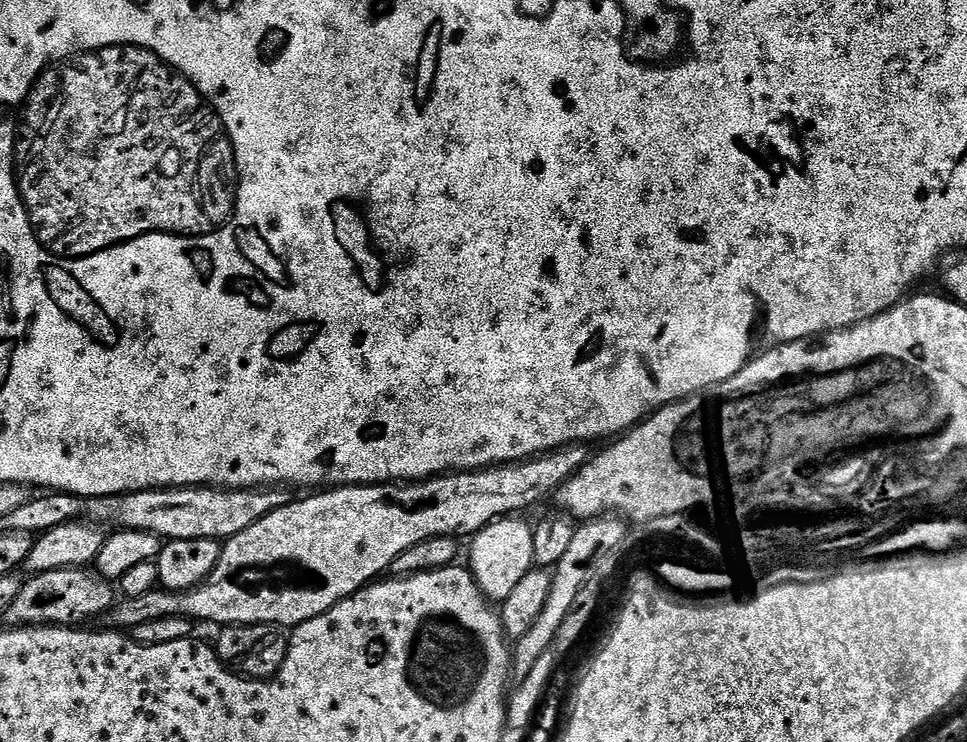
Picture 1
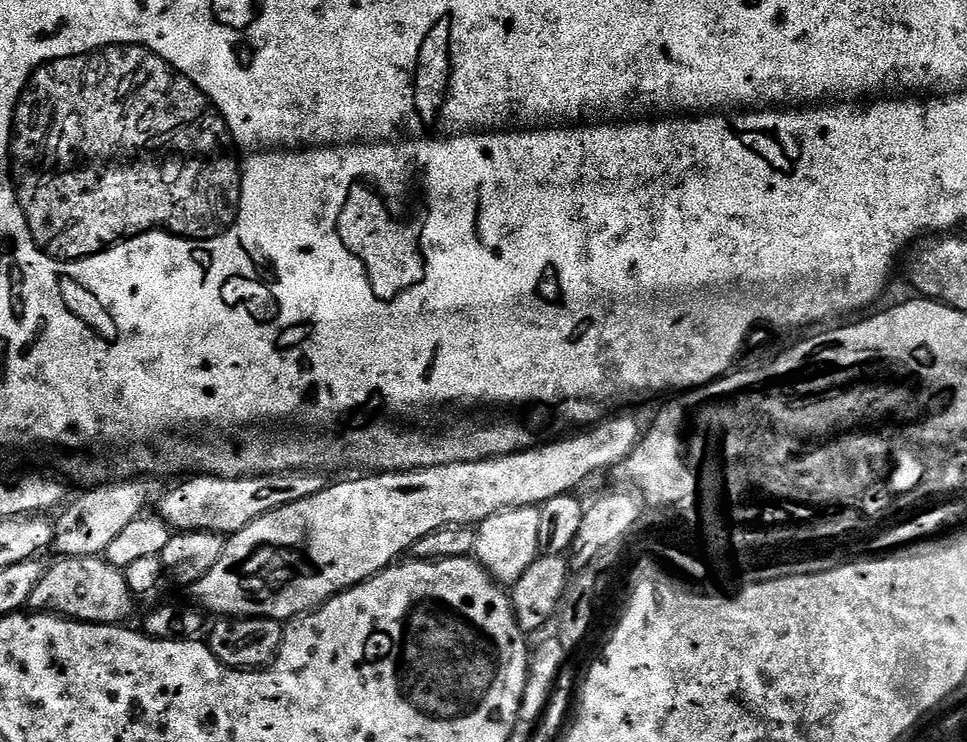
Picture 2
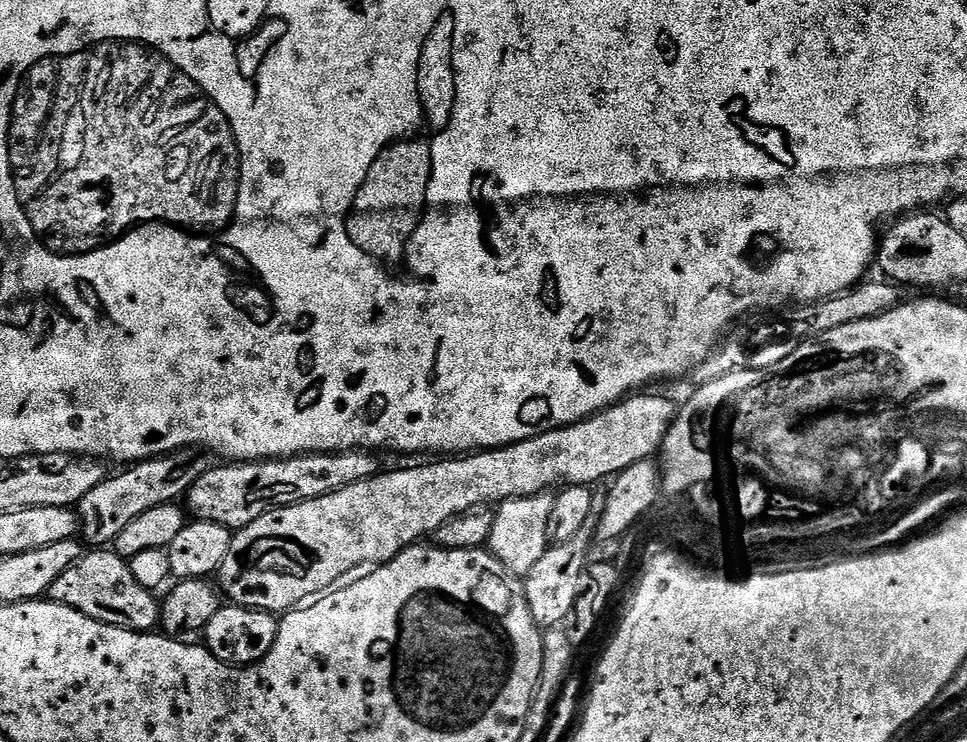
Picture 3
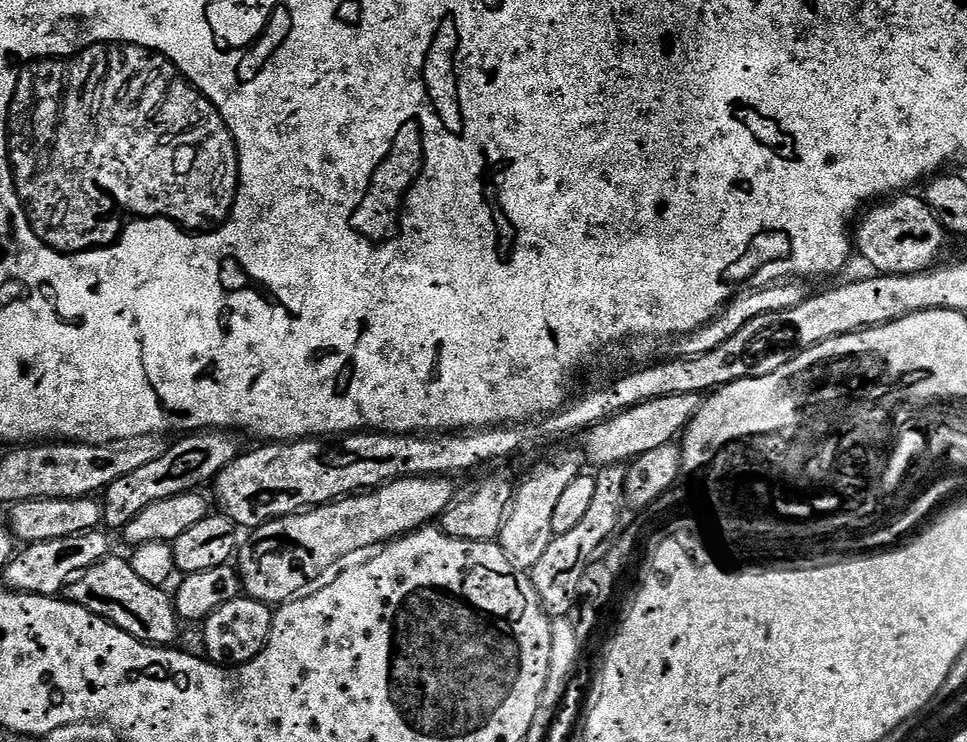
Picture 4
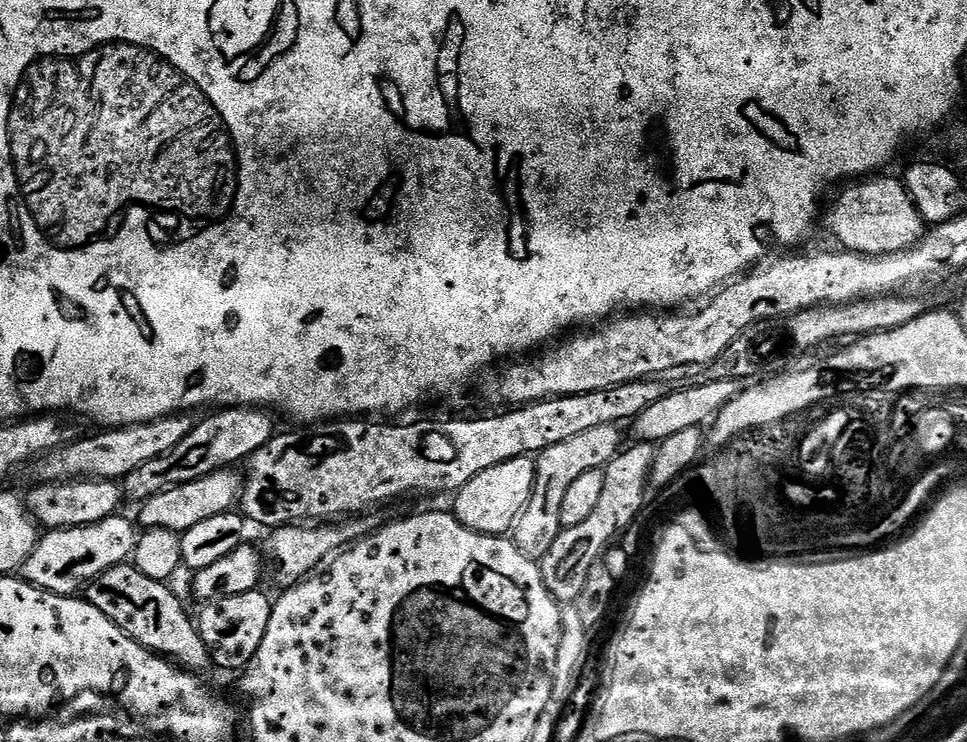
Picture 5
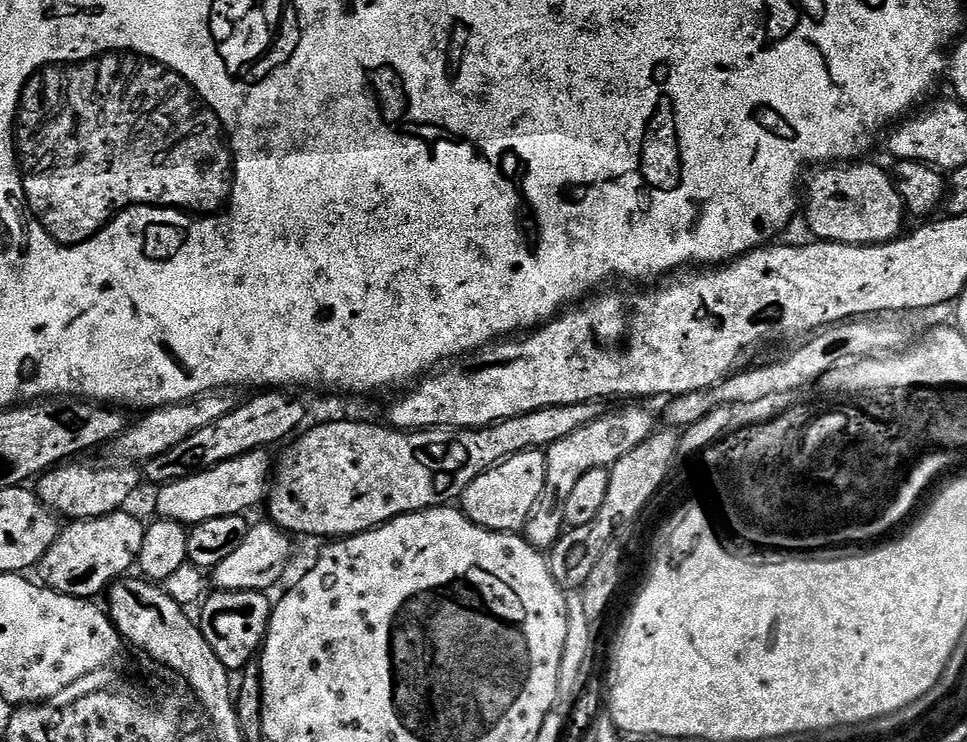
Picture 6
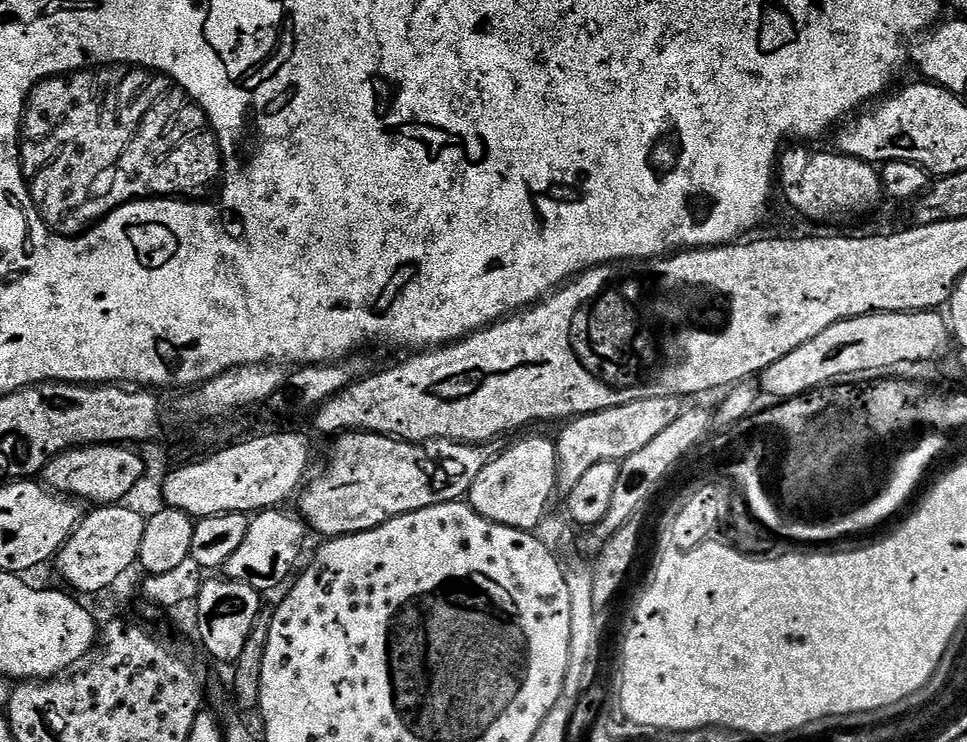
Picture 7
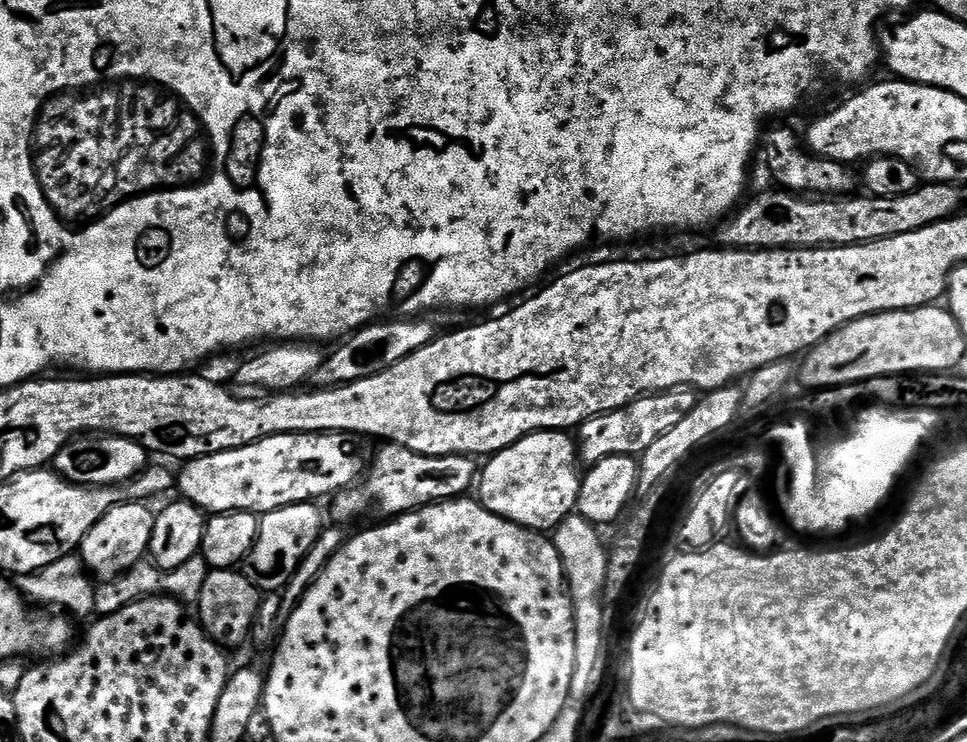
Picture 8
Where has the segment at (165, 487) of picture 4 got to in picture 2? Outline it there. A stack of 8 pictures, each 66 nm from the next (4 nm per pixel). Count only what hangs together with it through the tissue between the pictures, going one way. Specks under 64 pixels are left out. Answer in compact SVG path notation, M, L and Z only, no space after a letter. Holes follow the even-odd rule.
M124 478L119 482L104 482L93 487L96 488L93 492L78 497L76 501L73 499L59 513L61 516L56 524L54 541L54 552L57 552L55 555L60 558L104 556L110 542L114 542L114 538L118 538L118 534L122 534L122 530L126 530L126 526L130 526L130 522L141 519L159 500L162 485L156 480L159 479Z

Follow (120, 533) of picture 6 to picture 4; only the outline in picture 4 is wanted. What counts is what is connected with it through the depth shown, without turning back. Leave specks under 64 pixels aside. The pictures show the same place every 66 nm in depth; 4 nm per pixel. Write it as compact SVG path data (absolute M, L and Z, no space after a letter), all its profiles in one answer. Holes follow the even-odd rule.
M104 530L83 532L70 538L54 538L21 547L2 570L3 587L9 592L25 592L31 596L59 597L75 577L110 555L107 534Z

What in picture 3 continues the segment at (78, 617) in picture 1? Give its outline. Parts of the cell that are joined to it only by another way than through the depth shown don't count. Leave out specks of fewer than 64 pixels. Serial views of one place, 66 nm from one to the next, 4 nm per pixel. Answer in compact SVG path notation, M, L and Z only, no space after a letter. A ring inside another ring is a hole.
M114 550L85 551L78 562L50 586L46 596L53 604L70 606L98 622L131 632L151 633L160 622L161 601L152 597L155 596L153 589L142 586L142 582L134 578L128 560Z

